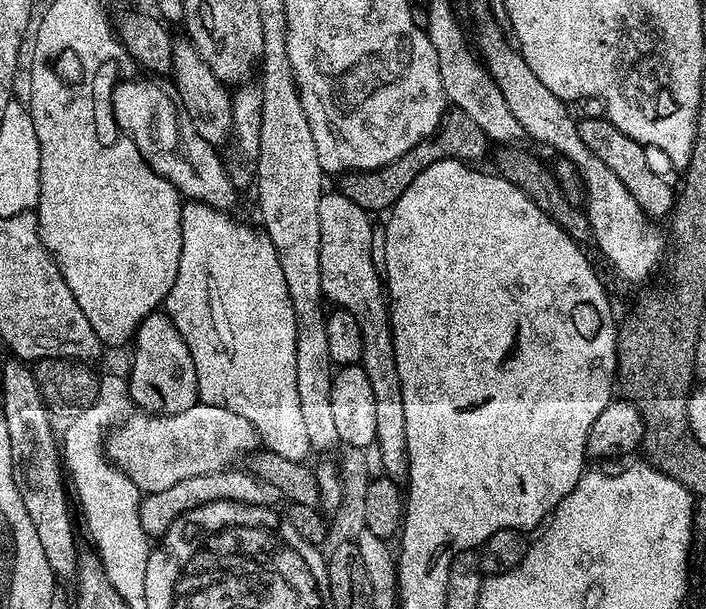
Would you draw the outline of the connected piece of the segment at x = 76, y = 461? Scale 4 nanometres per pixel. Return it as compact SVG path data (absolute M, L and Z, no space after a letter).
M116 372L103 374L98 380L97 400L73 415L67 421L69 424L64 436L62 432L62 468L71 491L72 488L76 491L84 528L96 547L94 552L104 567L106 578L117 586L143 586L146 582L150 538L139 521L142 493L134 482L130 482L130 478L126 478L124 471L108 459L104 451L106 433L125 415L124 400L126 404L128 399L127 379L121 373L120 376Z

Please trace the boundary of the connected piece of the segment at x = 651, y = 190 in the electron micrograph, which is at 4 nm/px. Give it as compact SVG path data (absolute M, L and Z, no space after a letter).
M607 118L581 119L576 129L582 142L586 142L588 149L598 158L602 158L602 162L606 162L610 170L614 170L618 182L622 182L622 186L630 190L630 198L638 202L638 206L646 215L650 218L661 218L660 216L666 215L667 217L673 211L674 195L672 196L672 188L668 185L669 181L647 168L646 154L642 151L642 145L638 141L622 134L622 130L618 130L618 126L614 126Z

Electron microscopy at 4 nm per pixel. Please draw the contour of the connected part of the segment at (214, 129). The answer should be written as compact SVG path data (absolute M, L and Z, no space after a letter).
M187 38L177 39L172 45L170 80L174 85L180 107L188 115L190 122L194 122L194 130L198 130L198 134L202 134L202 138L206 138L206 142L220 146L227 136L229 139L233 135L232 97L229 89L214 74L214 70L210 70L210 66L206 66L206 62L202 62L202 54L198 54L192 41Z

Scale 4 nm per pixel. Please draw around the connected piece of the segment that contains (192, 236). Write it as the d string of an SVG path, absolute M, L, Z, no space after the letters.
M188 202L181 207L182 248L178 276L163 307L174 326L178 326L178 334L182 334L182 342L186 342L190 350L190 358L194 358L199 399L242 414L242 418L254 426L267 451L304 462L313 449L310 438L306 438L298 403L298 370L294 366L296 319L286 290L286 278L267 236L235 224L228 216L231 215L227 211L199 202Z

